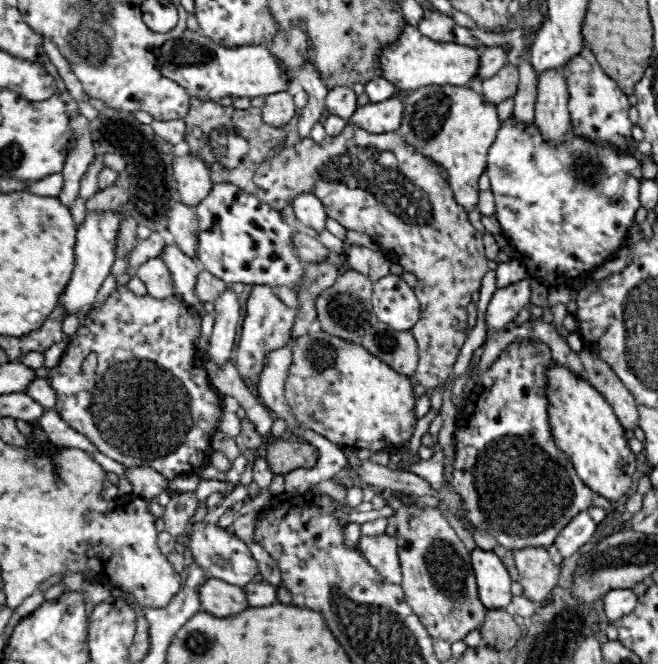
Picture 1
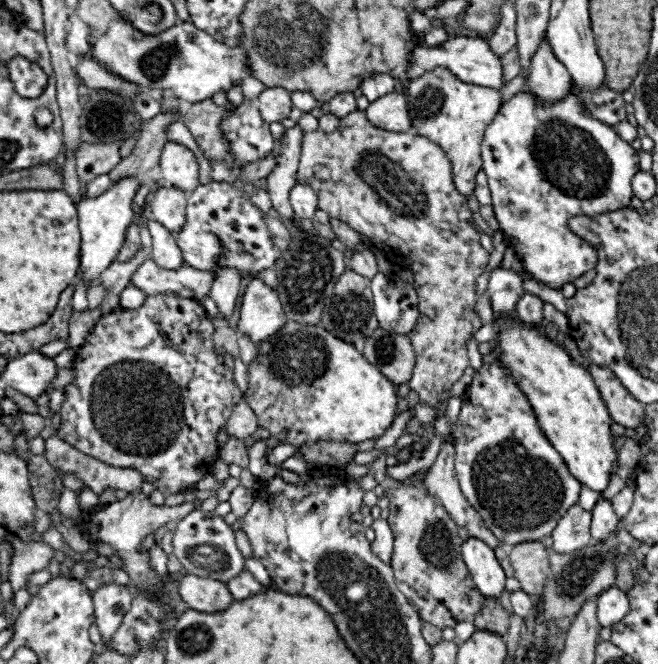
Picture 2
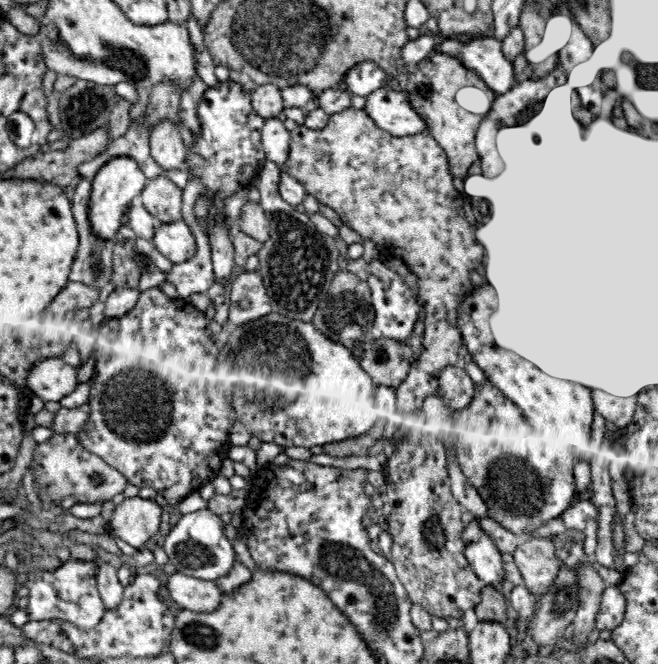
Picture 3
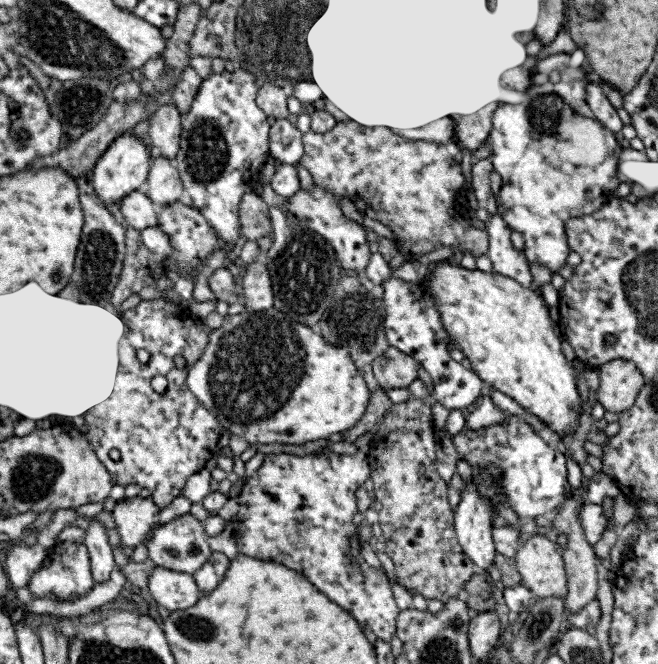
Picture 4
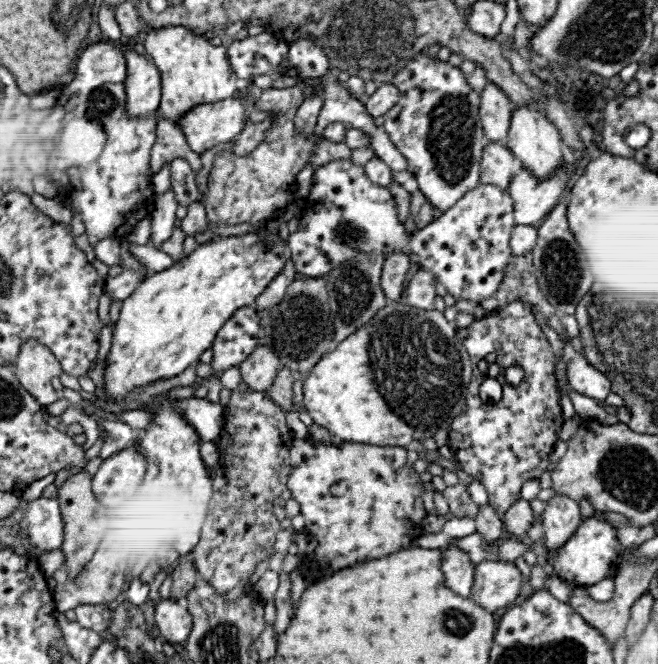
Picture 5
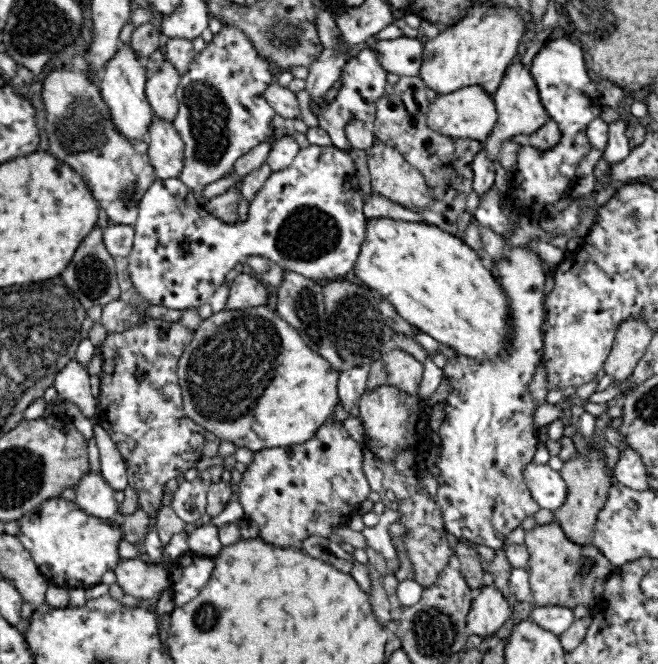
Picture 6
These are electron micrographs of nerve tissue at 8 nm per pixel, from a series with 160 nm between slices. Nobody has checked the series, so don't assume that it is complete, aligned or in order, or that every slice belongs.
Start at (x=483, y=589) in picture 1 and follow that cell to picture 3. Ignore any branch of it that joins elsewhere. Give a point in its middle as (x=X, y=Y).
(x=486, y=560)

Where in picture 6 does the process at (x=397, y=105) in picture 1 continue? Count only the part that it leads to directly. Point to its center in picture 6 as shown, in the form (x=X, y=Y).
(x=469, y=114)

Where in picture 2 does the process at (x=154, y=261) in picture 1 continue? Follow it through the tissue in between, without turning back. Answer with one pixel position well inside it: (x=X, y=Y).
(x=148, y=277)

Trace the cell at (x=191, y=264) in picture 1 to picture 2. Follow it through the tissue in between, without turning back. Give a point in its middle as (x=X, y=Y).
(x=165, y=252)

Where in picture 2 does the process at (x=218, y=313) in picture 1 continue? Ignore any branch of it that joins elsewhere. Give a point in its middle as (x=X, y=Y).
(x=224, y=291)

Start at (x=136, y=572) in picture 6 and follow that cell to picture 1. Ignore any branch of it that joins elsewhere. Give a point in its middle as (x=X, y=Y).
(x=221, y=599)

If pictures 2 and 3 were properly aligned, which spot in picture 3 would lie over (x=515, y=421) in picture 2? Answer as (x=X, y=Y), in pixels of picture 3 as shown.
(x=509, y=422)

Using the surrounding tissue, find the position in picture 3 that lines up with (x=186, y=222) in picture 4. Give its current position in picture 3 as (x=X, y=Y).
(x=180, y=221)

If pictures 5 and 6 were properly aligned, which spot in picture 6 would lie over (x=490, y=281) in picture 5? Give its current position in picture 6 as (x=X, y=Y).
(x=167, y=281)

